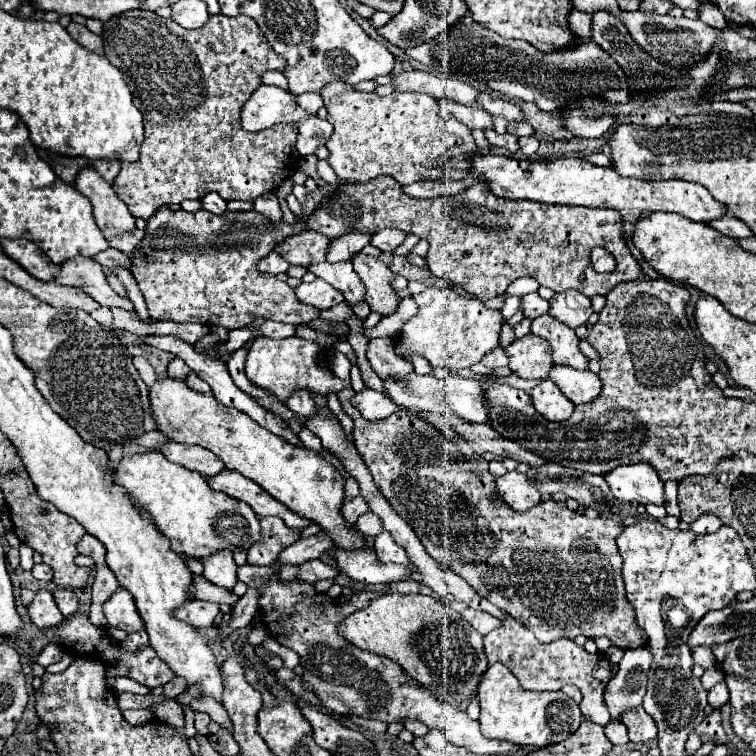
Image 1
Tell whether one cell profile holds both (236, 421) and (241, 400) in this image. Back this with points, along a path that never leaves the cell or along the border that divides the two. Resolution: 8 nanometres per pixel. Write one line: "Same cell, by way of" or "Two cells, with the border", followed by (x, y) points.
Two cells, with the border (211, 394), (222, 402), (225, 407), (241, 410), (241, 413), (246, 413), (253, 421), (259, 423), (261, 427), (287, 441)

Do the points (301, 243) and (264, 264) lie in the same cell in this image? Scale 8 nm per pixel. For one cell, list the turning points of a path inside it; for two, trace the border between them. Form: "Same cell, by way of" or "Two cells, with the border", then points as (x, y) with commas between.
Two cells, with the border (275, 249), (290, 266)

